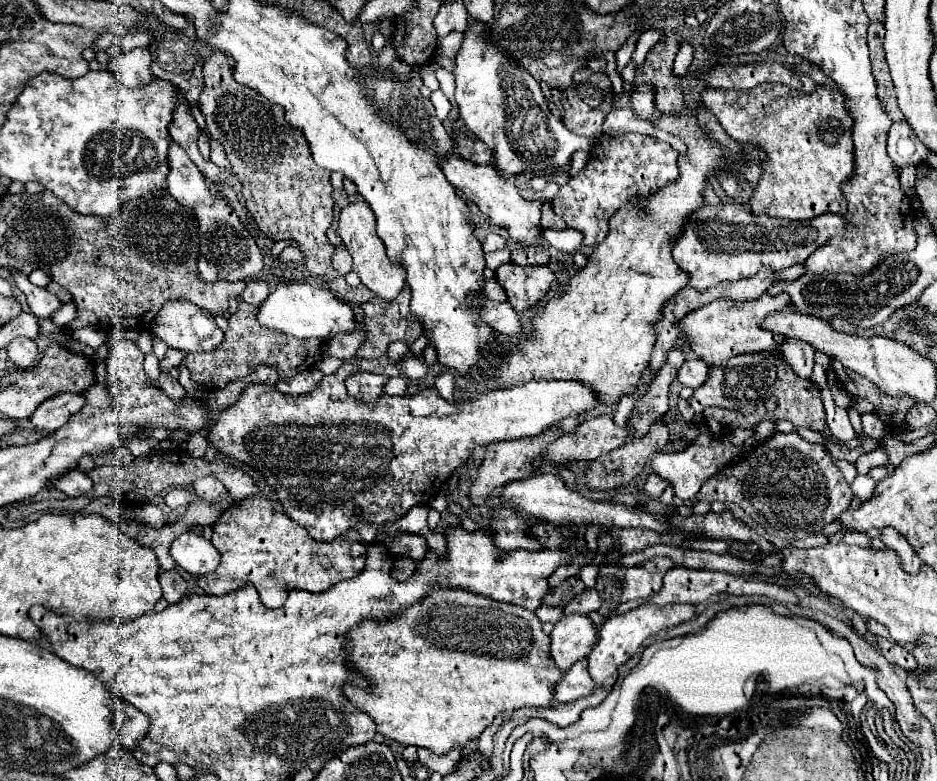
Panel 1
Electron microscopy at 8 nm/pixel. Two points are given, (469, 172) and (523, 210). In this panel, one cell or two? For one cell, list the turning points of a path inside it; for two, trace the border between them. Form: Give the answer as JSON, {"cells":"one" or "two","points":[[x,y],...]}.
{"cells":"one","points":[[495,193]]}

